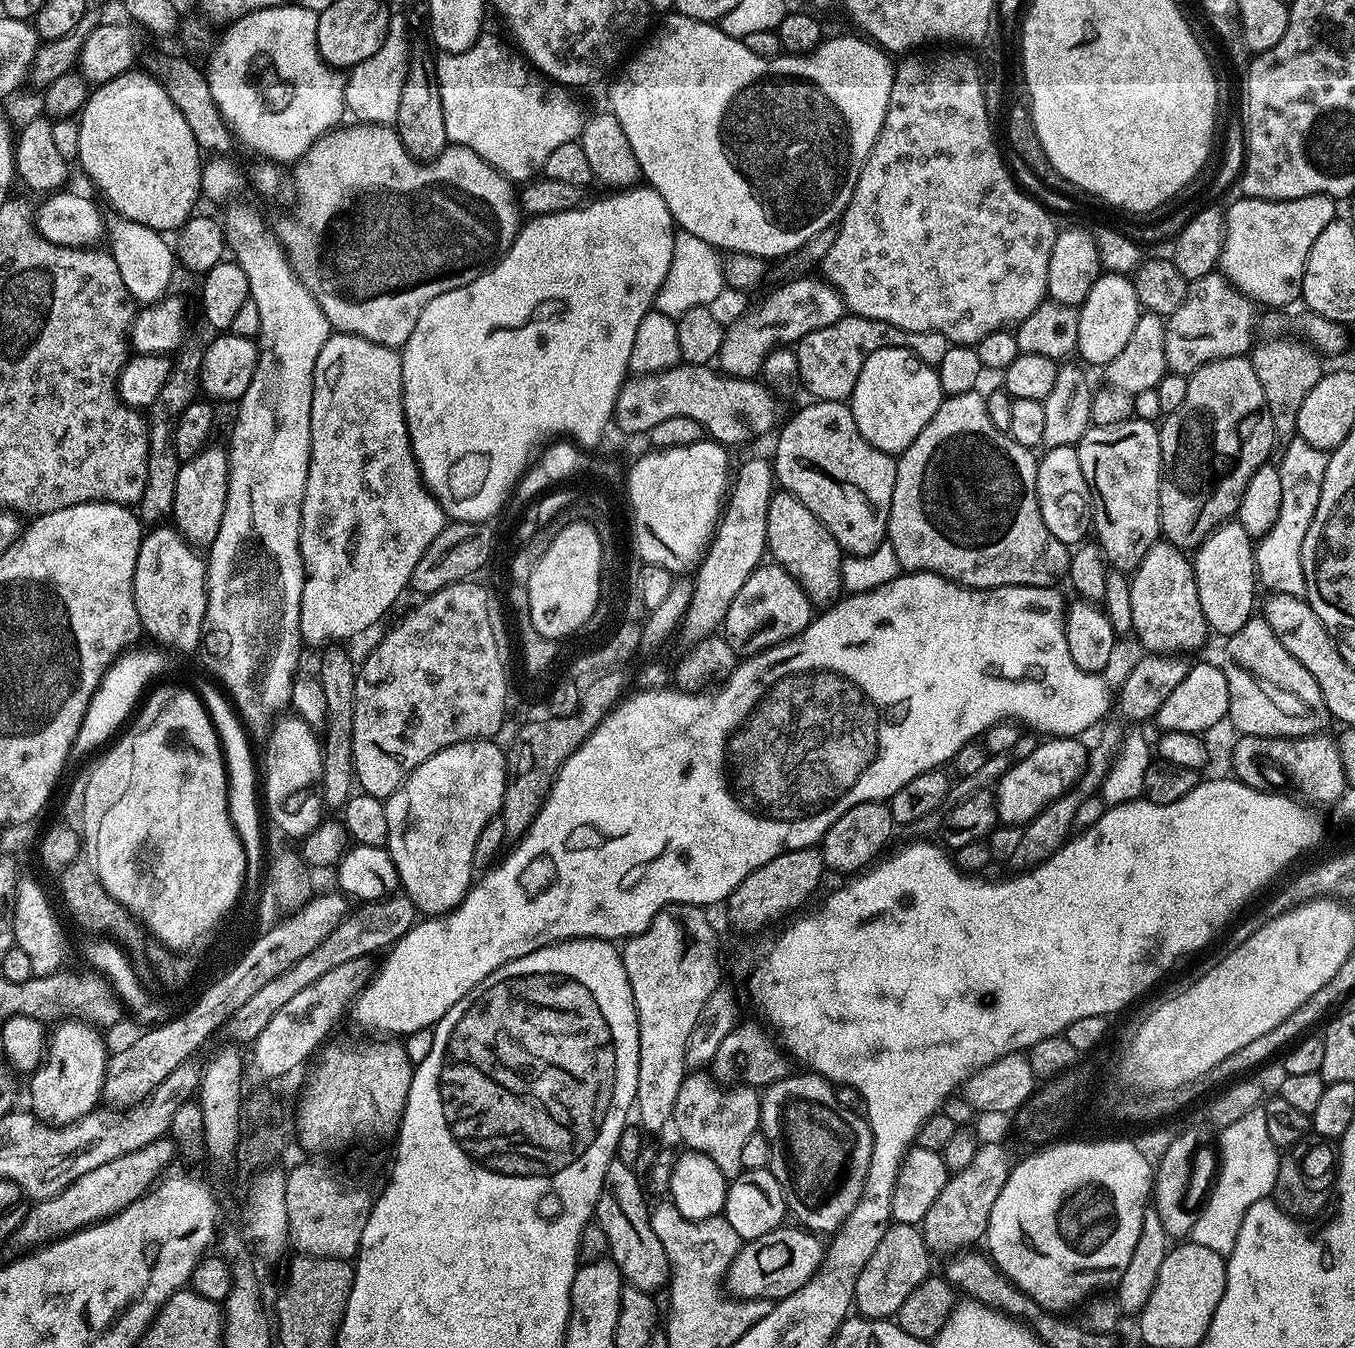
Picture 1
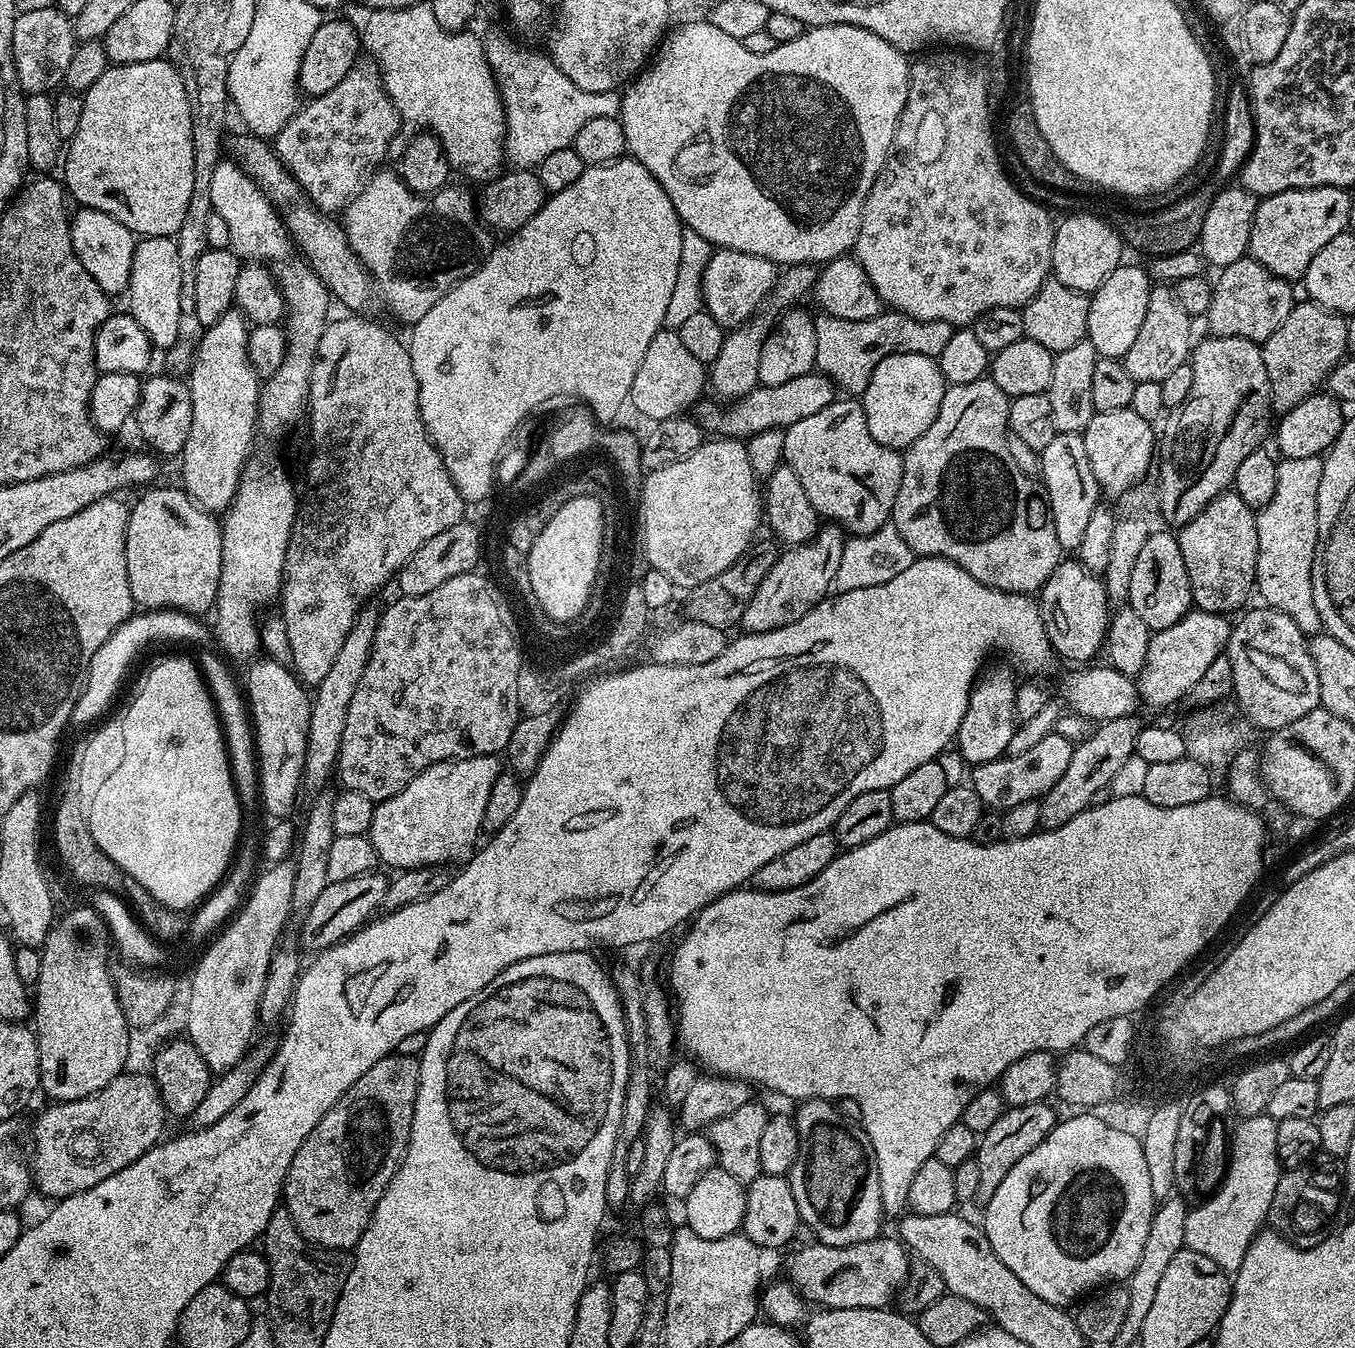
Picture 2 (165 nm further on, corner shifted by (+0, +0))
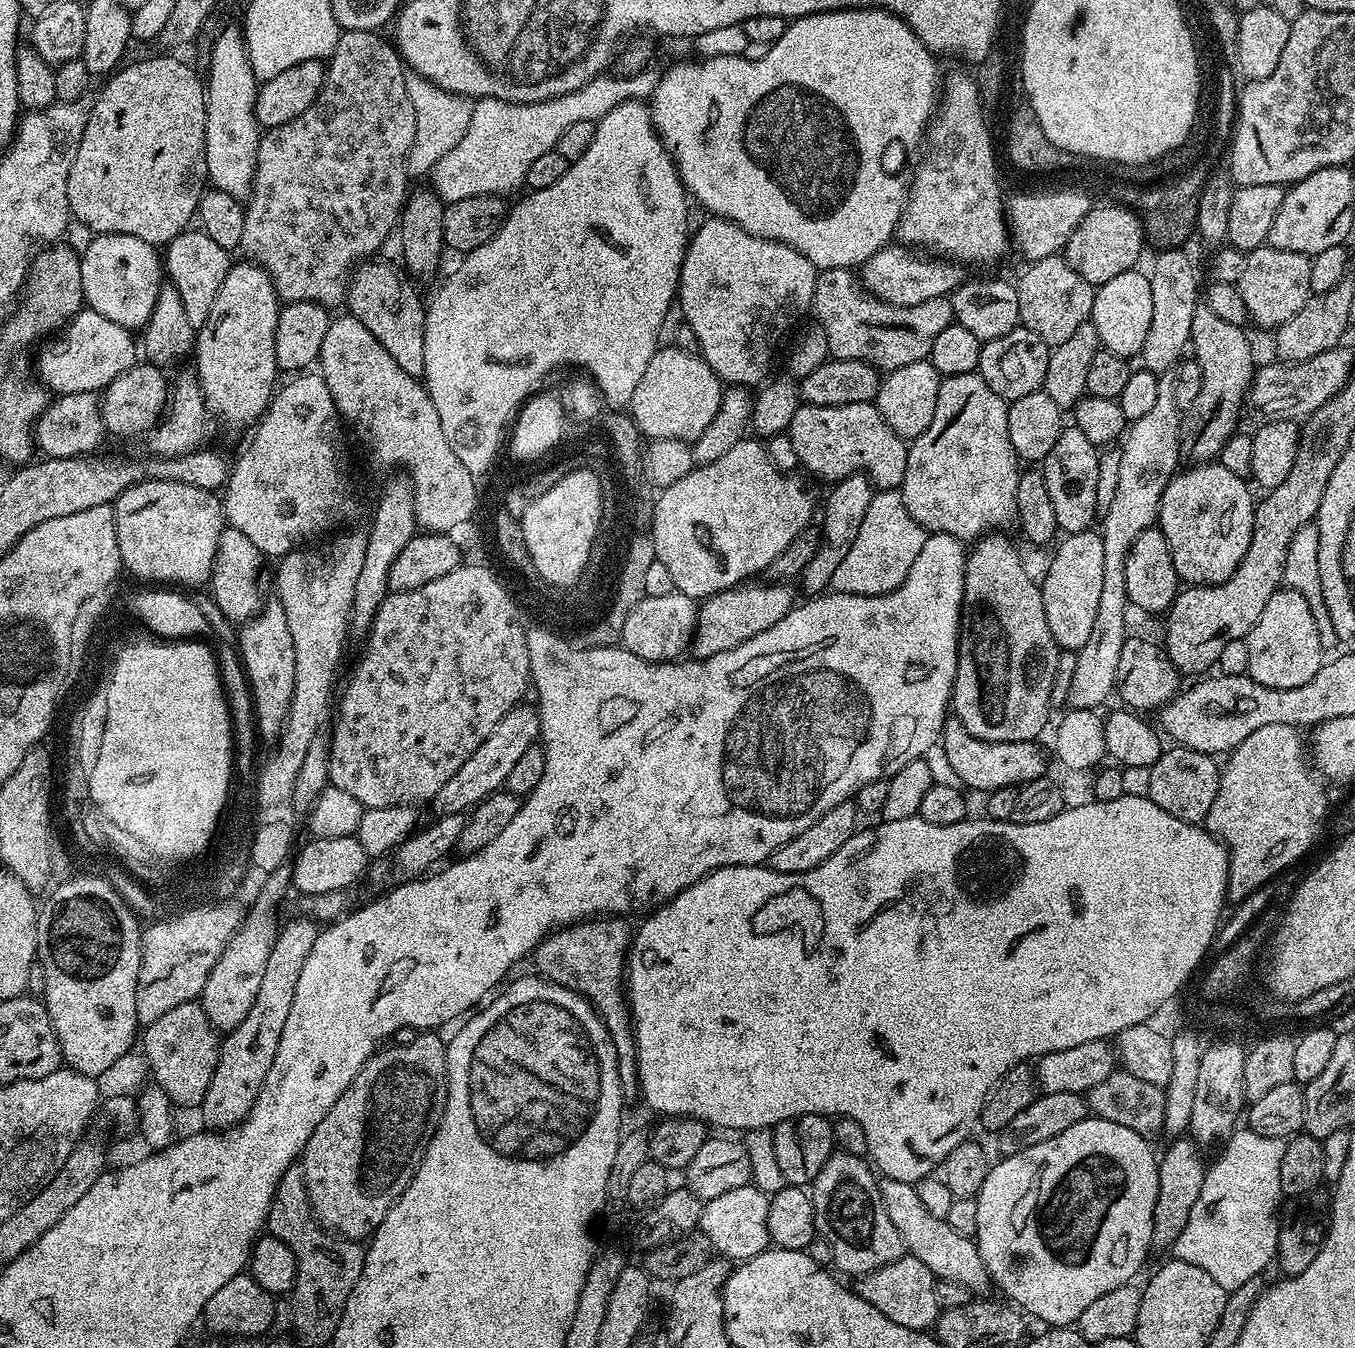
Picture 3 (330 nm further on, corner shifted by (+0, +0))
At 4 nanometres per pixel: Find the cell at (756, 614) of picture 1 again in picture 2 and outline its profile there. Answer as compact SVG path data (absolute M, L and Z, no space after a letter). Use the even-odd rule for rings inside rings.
M828 522L817 528L814 538L804 544L785 547L774 566L770 566L766 578L758 582L758 590L754 590L754 598L750 598L740 618L743 631L778 630L782 626L790 626L790 622L798 622L802 614L814 610L814 606L818 606L818 602L822 602L833 591L845 539L844 529Z

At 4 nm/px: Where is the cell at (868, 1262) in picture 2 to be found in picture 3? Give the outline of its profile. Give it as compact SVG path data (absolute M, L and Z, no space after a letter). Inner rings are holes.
M902 1255L894 1262L882 1266L878 1270L868 1272L855 1281L854 1291L874 1310L882 1310L890 1322L898 1322L898 1326L906 1326L915 1332L931 1329L942 1311L936 1293L936 1275L923 1262L910 1255Z

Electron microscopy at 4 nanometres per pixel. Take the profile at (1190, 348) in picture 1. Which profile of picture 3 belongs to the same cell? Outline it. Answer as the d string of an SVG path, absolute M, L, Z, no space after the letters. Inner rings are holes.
M1271 246L1256 248L1244 257L1244 269L1238 285L1242 302L1246 304L1249 321L1260 328L1275 330L1294 317L1310 297L1312 257L1303 252L1278 250Z

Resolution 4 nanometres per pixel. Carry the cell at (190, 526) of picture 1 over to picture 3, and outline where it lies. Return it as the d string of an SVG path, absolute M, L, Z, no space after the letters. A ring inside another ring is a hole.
M233 263L218 298L214 298L214 306L210 306L210 318L195 333L194 371L204 395L204 409L209 417L220 416L228 428L255 425L267 412L278 388L274 334L282 301L264 268L243 263Z

